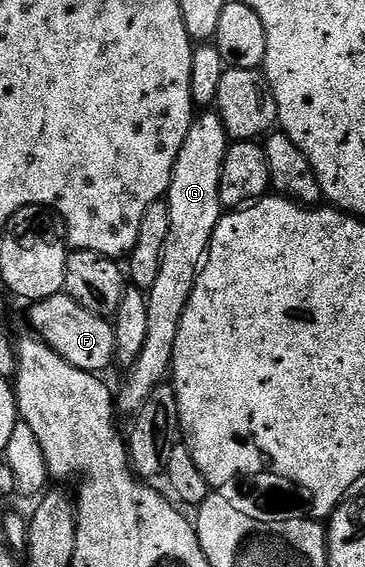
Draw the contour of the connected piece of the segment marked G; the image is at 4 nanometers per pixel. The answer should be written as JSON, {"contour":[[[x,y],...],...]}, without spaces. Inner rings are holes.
{"contour":[[[202,113],[194,120],[188,129],[188,137],[184,137],[184,145],[176,157],[174,176],[170,182],[170,190],[165,196],[168,214],[172,217],[172,225],[168,225],[168,241],[164,245],[164,257],[160,265],[160,273],[156,277],[156,285],[147,294],[148,301],[148,337],[144,340],[144,349],[140,357],[125,372],[126,380],[122,388],[116,391],[116,407],[119,412],[130,411],[137,413],[152,397],[155,389],[167,382],[174,366],[174,350],[176,349],[176,333],[180,333],[180,321],[184,317],[184,309],[192,297],[192,289],[198,280],[198,273],[206,261],[206,254],[210,251],[210,242],[214,236],[216,225],[224,214],[220,201],[220,173],[224,165],[224,157],[228,146],[228,136],[224,129],[224,121],[216,113]]]}

